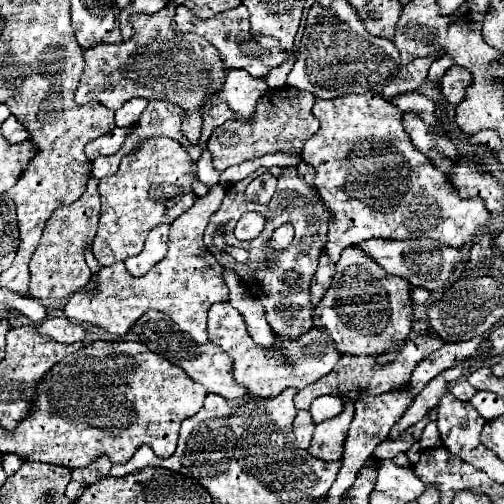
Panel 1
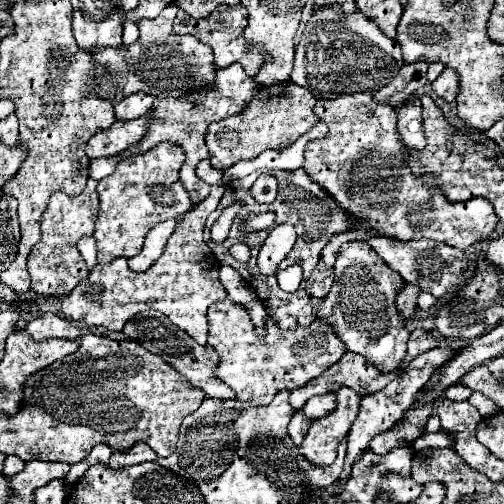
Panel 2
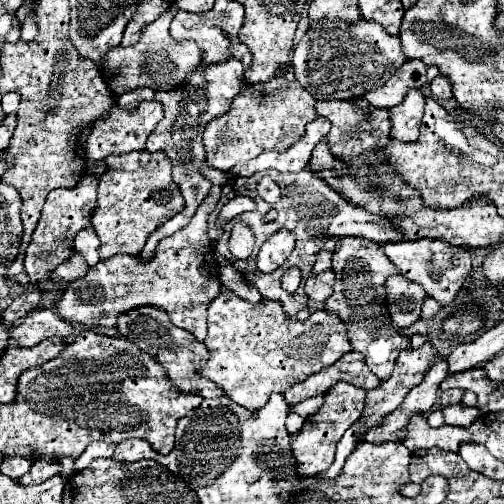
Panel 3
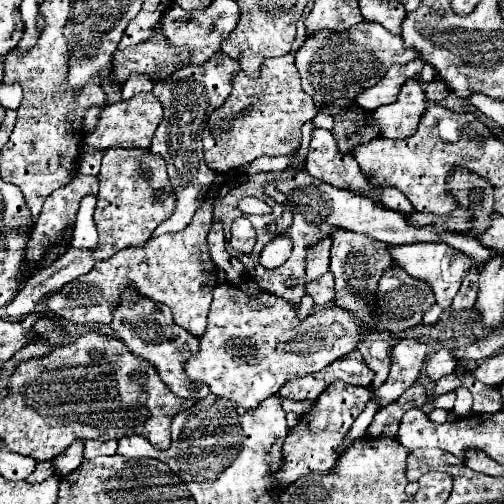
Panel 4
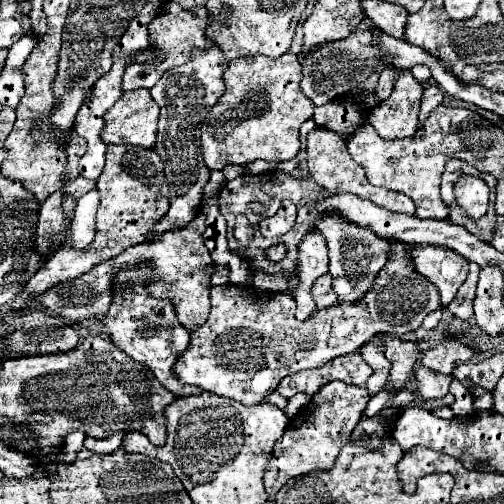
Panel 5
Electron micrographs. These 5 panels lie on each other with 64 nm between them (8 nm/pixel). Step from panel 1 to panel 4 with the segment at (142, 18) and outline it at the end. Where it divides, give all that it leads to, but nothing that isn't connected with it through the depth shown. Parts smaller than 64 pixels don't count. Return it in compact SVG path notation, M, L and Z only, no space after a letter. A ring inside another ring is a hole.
M158 22L152 36L136 46L112 54L112 78L124 84L132 74L146 74L152 82L166 82L176 70L188 66L188 48L172 48Z

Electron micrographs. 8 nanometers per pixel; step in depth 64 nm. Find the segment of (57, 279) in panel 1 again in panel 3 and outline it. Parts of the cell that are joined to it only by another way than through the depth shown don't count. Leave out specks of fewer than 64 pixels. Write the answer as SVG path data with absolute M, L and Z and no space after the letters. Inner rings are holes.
M86 174L82 178L82 182L68 190L68 188L58 188L52 190L46 198L42 216L38 220L34 238L28 246L26 258L24 258L24 268L30 276L30 284L42 288L42 290L56 290L56 292L64 292L68 286L60 286L60 284L52 284L52 272L56 270L56 266L64 264L64 260L68 260L74 254L74 238L76 234L90 226L90 216L96 208L96 188L98 188L98 178Z

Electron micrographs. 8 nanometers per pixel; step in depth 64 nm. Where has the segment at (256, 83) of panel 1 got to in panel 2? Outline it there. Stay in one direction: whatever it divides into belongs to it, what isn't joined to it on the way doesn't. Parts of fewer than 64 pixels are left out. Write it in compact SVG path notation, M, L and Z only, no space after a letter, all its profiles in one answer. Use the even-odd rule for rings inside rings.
M232 64L228 68L220 68L216 70L216 82L210 86L210 88L200 88L196 92L190 94L190 98L186 100L172 100L172 98L166 98L166 100L154 100L152 108L150 108L150 116L152 116L152 126L148 126L148 134L144 134L144 140L140 140L140 144L134 144L132 148L128 148L128 152L122 152L118 158L116 156L110 156L110 158L100 158L100 160L94 160L90 164L90 178L94 180L102 180L104 176L112 174L116 164L120 162L120 158L124 156L130 156L130 154L140 154L140 152L146 152L150 148L154 148L158 142L164 142L164 140L170 140L174 144L178 144L184 152L186 152L186 164L182 166L182 172L180 172L180 182L184 184L184 188L188 190L190 198L194 204L198 204L200 200L204 200L208 194L210 194L210 186L204 184L198 176L196 176L196 164L204 158L208 158L208 148L204 144L204 136L206 136L206 130L212 122L220 122L228 116L234 116L234 114L240 114L244 112L244 108L248 106L248 100L252 100L254 92L260 90L260 84L256 84L240 64Z

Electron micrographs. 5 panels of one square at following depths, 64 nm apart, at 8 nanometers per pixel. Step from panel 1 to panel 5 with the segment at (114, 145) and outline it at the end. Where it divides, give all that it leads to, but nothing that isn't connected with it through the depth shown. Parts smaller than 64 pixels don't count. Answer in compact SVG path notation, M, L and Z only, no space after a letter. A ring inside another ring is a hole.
M148 90L124 92L104 114L104 144L134 144L152 148L156 140L160 108Z

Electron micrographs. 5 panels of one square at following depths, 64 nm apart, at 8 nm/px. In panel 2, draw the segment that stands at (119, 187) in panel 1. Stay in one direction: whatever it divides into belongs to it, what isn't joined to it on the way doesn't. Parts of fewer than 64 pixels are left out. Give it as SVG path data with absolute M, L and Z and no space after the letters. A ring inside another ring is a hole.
M160 142L152 150L124 158L112 176L98 182L100 214L96 220L96 252L100 264L114 258L132 258L140 252L148 230L168 218L178 218L192 208L192 200L184 188L172 188L180 180L180 168L186 160L184 150L172 142Z

